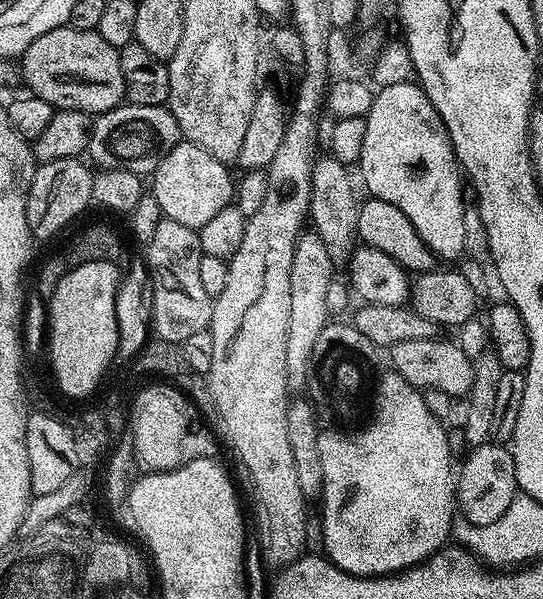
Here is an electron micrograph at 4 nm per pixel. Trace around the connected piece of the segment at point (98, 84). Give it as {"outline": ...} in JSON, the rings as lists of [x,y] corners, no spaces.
{"outline":[[[58,26],[45,36],[37,36],[29,48],[21,55],[21,78],[32,95],[48,101],[55,110],[76,110],[92,116],[109,112],[124,101],[127,89],[125,76],[121,72],[119,51],[113,44],[101,40],[98,30],[78,30],[72,26]]]}

